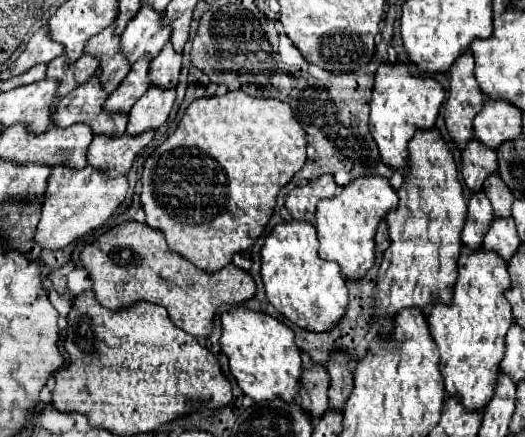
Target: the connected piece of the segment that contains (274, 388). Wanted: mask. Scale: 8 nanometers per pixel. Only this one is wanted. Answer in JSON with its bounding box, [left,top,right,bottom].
[222,307,302,403]

